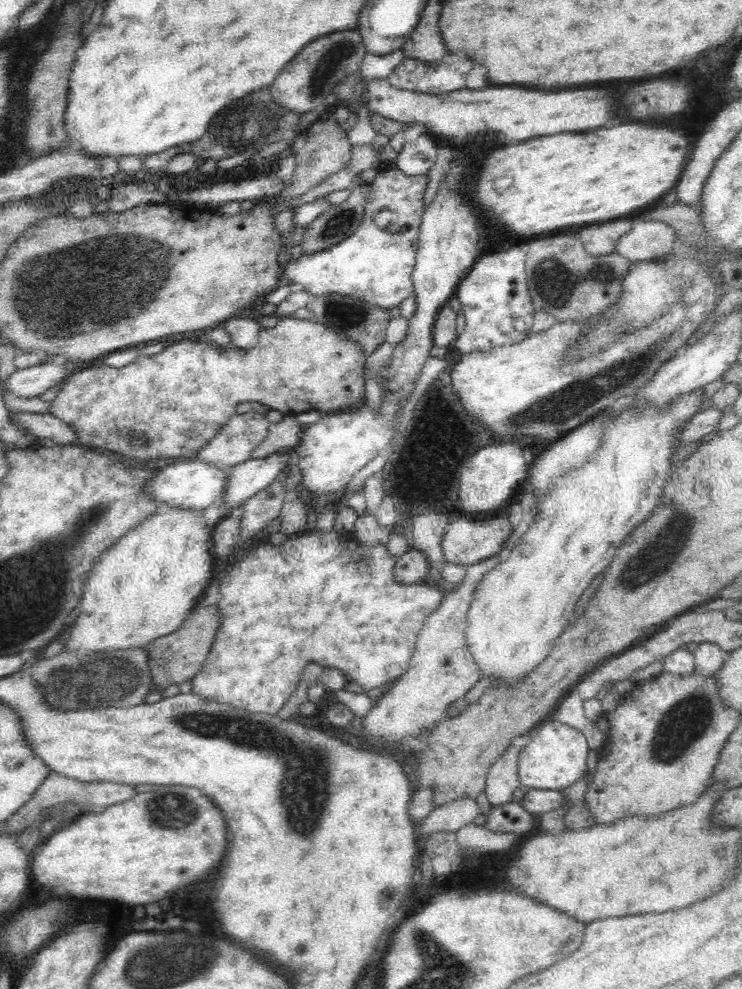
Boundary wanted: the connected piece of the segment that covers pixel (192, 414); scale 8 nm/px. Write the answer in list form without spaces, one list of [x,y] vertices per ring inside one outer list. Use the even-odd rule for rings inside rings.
[[[291,315],[280,317],[273,328],[262,328],[258,344],[247,350],[239,350],[231,346],[216,347],[206,342],[178,342],[178,344],[168,346],[166,350],[161,350],[154,356],[138,356],[132,364],[128,364],[123,368],[112,368],[103,365],[100,368],[88,368],[82,370],[82,372],[76,372],[76,374],[72,373],[60,384],[57,396],[49,402],[51,405],[47,413],[59,418],[73,428],[77,436],[77,439],[73,442],[74,446],[88,446],[116,453],[127,459],[132,459],[134,463],[157,464],[163,461],[180,459],[181,457],[196,457],[198,450],[218,434],[218,430],[226,424],[231,416],[237,414],[235,408],[241,402],[260,402],[272,410],[280,410],[285,415],[295,416],[301,412],[310,412],[310,410],[329,415],[330,413],[339,413],[358,407],[365,402],[365,360],[367,356],[368,354],[365,353],[361,344],[354,342],[349,336],[340,334],[321,322],[300,320]]]

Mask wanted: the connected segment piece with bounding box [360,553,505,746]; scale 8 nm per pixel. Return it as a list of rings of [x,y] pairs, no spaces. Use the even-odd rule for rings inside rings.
[[[503,553],[482,560],[479,564],[462,566],[464,573],[458,586],[454,588],[454,592],[446,593],[440,606],[429,616],[418,635],[408,672],[395,679],[384,696],[363,714],[360,732],[369,740],[392,746],[418,736],[422,730],[433,729],[449,718],[446,712],[450,704],[464,698],[483,677],[472,654],[467,651],[467,612],[481,580],[504,559]]]

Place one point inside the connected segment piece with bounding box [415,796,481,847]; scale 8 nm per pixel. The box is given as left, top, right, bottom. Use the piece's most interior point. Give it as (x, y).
(449, 817)

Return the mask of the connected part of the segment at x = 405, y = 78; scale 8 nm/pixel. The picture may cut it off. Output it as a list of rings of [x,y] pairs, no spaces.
[[[447,53],[438,64],[430,66],[413,58],[404,59],[388,76],[393,88],[421,94],[436,95],[466,88],[472,60]]]

